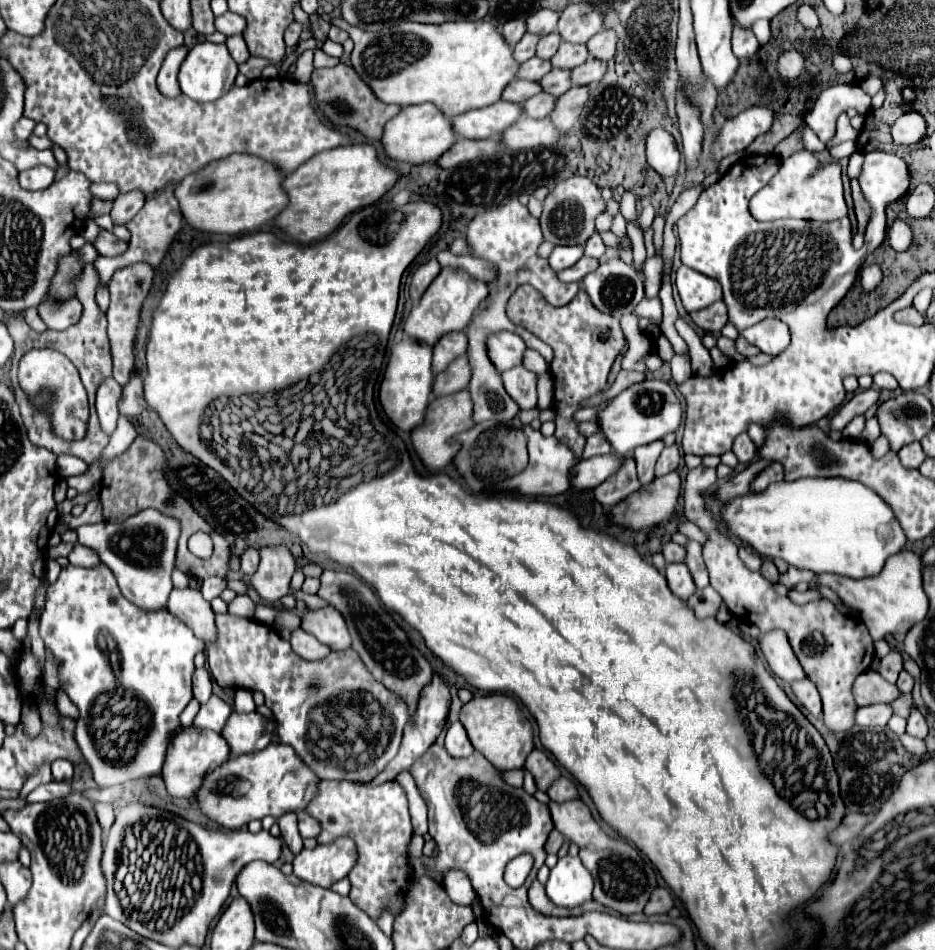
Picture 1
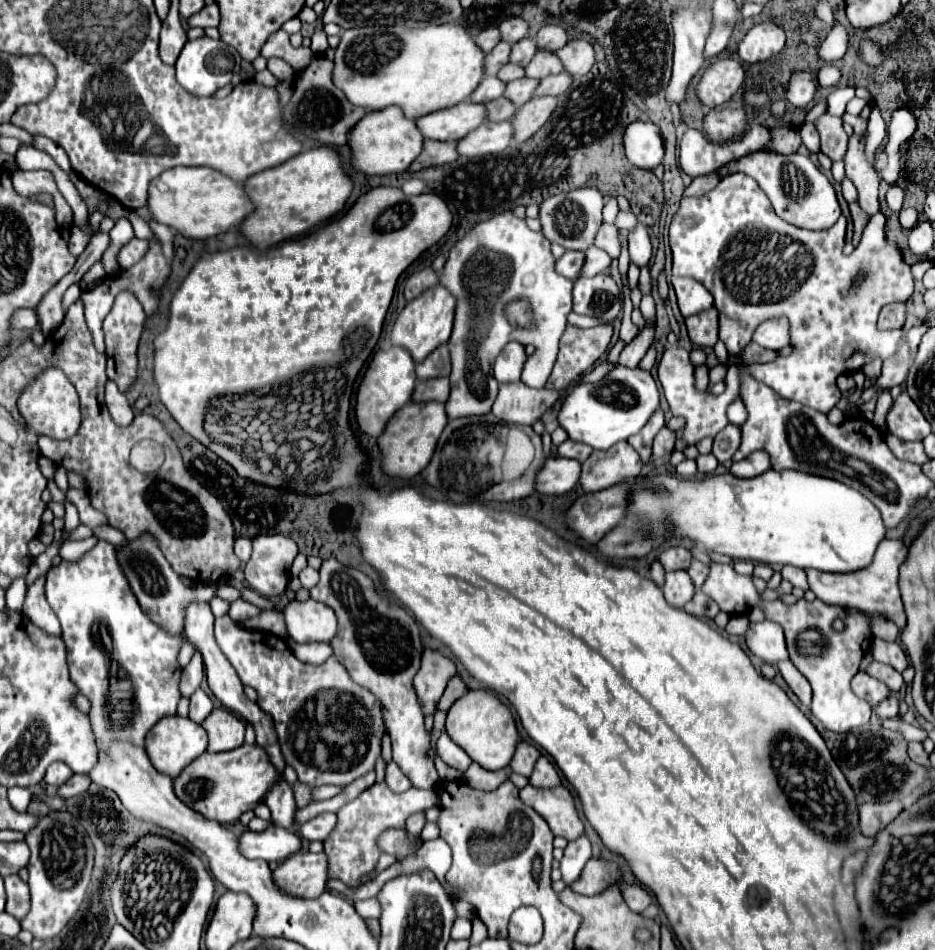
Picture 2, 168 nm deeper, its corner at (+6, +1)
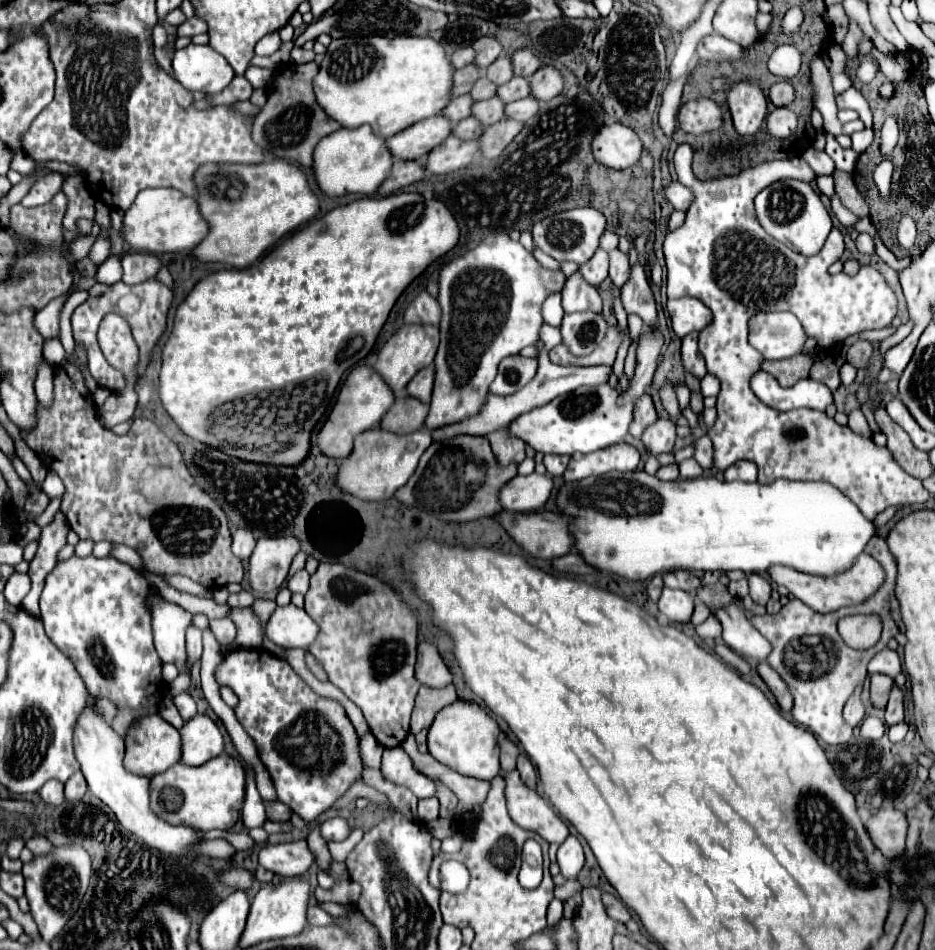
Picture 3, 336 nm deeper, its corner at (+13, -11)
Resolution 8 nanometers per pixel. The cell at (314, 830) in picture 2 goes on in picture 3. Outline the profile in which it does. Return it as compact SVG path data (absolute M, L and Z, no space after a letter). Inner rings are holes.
M332 817L322 823L320 833L326 841L344 841L350 835L350 825L344 817Z

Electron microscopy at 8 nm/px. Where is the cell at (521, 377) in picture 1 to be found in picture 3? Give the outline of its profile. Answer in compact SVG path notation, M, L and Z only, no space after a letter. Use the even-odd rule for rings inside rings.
M506 429L490 433L488 435L488 441L490 441L490 447L492 447L492 451L494 451L496 461L498 461L500 467L508 467L510 463L516 463L518 465L526 457L526 453L524 453L526 445L520 439L510 437Z

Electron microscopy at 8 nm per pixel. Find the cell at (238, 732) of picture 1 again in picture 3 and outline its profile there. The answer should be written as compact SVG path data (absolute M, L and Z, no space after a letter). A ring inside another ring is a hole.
M194 715L180 729L184 765L202 765L224 751L224 739L216 723L208 715Z

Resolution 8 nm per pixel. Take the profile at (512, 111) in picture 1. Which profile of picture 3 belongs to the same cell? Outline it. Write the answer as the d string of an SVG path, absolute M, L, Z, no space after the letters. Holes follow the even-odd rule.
M442 115L428 117L386 139L386 147L398 159L418 161L424 159L438 143L450 137L450 127L452 123L448 119L442 119Z

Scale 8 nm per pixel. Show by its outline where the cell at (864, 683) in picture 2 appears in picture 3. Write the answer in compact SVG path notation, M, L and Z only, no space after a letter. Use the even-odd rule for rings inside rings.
M850 697L844 705L844 721L850 727L856 727L864 719L864 703L860 697Z

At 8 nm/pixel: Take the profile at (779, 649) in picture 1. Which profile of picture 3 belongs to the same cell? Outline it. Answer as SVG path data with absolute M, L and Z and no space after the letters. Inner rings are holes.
M730 603L714 611L714 615L722 623L722 639L732 651L752 663L760 663L768 657L770 643L752 627L738 603Z

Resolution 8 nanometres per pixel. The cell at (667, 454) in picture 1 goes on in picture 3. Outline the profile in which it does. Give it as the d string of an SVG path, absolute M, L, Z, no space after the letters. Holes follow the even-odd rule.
M658 417L642 435L642 443L650 449L652 455L672 453L676 441L676 425L668 417Z

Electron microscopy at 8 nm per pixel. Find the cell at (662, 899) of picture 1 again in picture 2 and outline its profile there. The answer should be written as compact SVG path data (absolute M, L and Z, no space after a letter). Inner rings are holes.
M625 885L623 887L623 899L629 905L629 909L635 913L643 913L653 901L651 893L641 885Z

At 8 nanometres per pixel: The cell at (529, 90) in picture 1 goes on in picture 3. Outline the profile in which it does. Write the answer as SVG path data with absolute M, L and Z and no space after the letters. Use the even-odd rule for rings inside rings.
M462 95L462 97L452 99L452 101L442 109L442 115L444 115L446 119L450 119L452 123L458 123L460 119L470 117L470 107L472 107L472 99L470 99L468 95Z

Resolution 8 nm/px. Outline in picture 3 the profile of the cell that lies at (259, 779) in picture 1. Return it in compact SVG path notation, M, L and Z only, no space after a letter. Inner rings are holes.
M218 755L200 767L178 763L160 775L154 775L150 779L150 809L162 821L172 825L184 825L200 831L228 831L240 819L244 793L246 777L242 765L228 755Z

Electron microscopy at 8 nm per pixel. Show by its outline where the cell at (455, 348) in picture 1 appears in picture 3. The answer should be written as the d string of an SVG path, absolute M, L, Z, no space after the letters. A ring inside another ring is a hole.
M424 367L414 375L414 379L408 383L406 391L408 395L416 397L422 403L430 403L430 393L432 393L432 383L434 383L434 367Z

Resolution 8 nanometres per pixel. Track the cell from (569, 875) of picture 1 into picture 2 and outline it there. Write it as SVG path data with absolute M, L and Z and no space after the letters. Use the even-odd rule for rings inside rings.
M581 835L581 839L575 839L571 841L567 847L565 847L565 855L561 859L561 879L571 885L573 881L579 879L587 859L591 857L591 843L587 839L587 835Z

